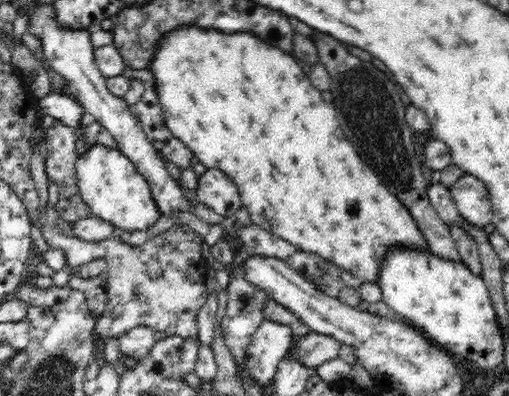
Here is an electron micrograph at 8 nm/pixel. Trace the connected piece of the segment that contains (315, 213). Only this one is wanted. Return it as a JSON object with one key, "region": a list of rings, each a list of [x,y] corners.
{"region":[[[182,25],[180,28],[167,32],[156,45],[156,52],[149,60],[149,68],[153,77],[153,91],[157,93],[157,99],[161,106],[164,120],[169,131],[175,138],[181,140],[185,147],[193,151],[200,168],[218,168],[222,170],[239,189],[242,206],[250,213],[252,224],[268,229],[282,240],[299,246],[300,252],[314,253],[330,261],[360,278],[365,283],[375,283],[379,272],[379,260],[385,256],[385,250],[394,247],[413,247],[413,249],[428,250],[425,237],[421,235],[421,229],[415,225],[413,217],[389,189],[381,183],[377,173],[373,172],[357,154],[353,143],[345,138],[345,134],[339,130],[340,124],[337,112],[333,106],[327,104],[322,96],[322,91],[311,84],[311,79],[306,67],[297,60],[293,54],[285,53],[266,41],[259,39],[252,33],[221,33],[214,29],[201,29],[193,25]]]}

